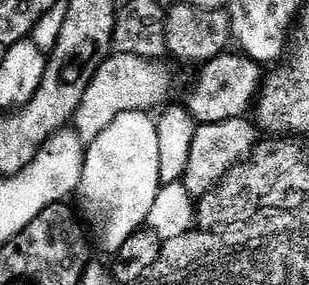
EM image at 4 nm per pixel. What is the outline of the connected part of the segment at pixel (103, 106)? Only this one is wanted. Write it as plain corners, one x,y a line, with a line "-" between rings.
116,53
101,61
96,69
94,79
90,79
89,86
86,87
85,94
82,95
81,102
78,103
74,116
74,131
81,141
99,141
102,131
110,123
117,119
118,115
127,113
151,114
151,109
156,109
159,105
164,105
168,101
168,96
172,93
172,73
168,69
160,66
161,62
147,57
129,57
127,53

